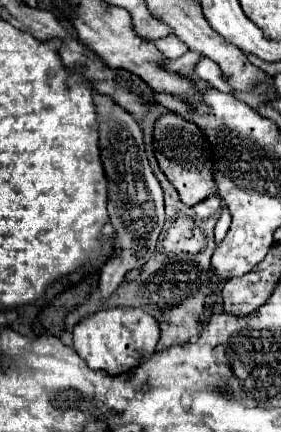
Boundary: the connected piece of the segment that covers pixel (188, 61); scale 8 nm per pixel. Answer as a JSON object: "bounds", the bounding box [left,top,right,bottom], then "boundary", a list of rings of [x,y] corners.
{"bounds":[163,51,203,79],"boundary":[[[187,51],[179,59],[163,59],[163,65],[169,67],[169,71],[175,71],[177,75],[187,75],[189,79],[201,79],[195,75],[195,65],[203,59],[203,55],[195,55],[193,51]]]}

